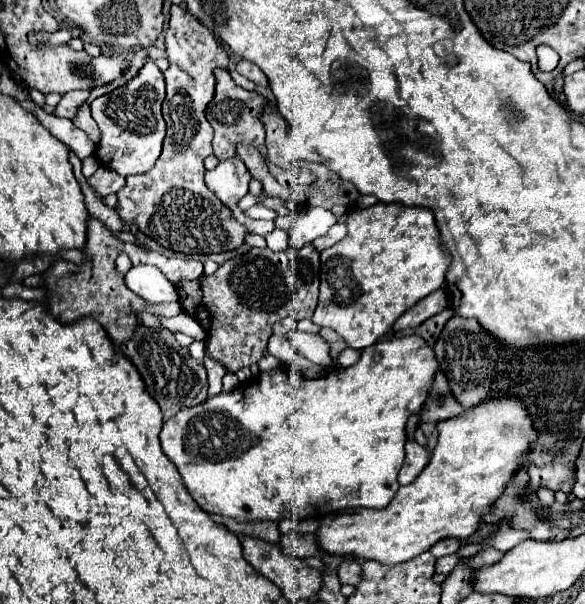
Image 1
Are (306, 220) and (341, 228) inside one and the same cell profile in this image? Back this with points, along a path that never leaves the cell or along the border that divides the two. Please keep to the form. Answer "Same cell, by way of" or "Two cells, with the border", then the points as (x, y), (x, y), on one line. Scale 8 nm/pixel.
Two cells, with the border (312, 243), (315, 239), (318, 239), (319, 237), (326, 235), (329, 232), (329, 229), (331, 229), (331, 227), (338, 222)

